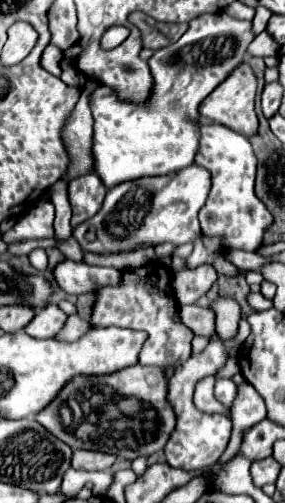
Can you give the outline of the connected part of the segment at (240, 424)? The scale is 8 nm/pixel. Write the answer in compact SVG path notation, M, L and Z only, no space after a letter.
M244 382L244 384L238 386L238 394L236 394L236 398L234 398L234 402L232 402L230 408L232 408L232 414L230 414L230 420L232 420L232 438L230 438L226 454L220 458L220 462L228 462L238 452L238 446L242 442L242 432L246 428L250 428L252 424L256 424L256 422L260 422L260 420L266 418L264 400L254 390L254 386L250 386L248 382Z

